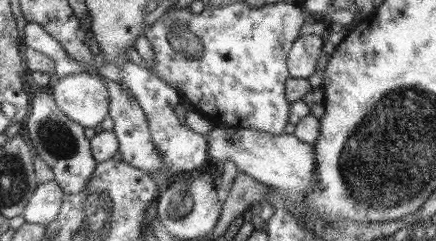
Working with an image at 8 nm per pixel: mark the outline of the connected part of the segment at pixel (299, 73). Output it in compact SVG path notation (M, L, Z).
M315 33L297 37L287 55L287 70L291 78L309 78L321 58L324 41Z

